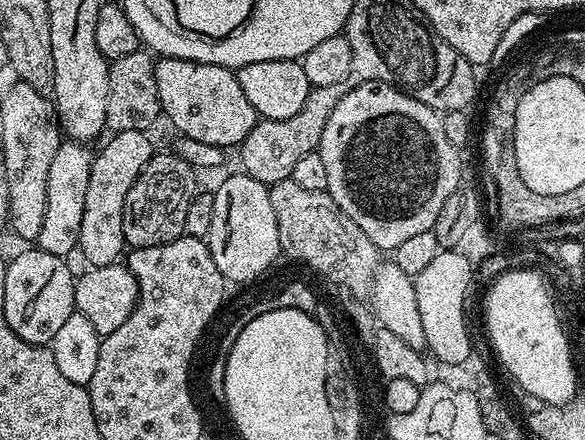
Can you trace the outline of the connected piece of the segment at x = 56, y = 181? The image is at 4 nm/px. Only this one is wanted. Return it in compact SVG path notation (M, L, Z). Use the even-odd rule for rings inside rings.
M80 142L61 143L58 154L54 154L54 162L50 162L50 174L46 177L46 218L42 218L42 230L38 230L35 247L49 254L70 257L71 252L77 251L82 230L82 210L86 206L86 182L90 182L90 166L93 153L87 152L85 145Z

